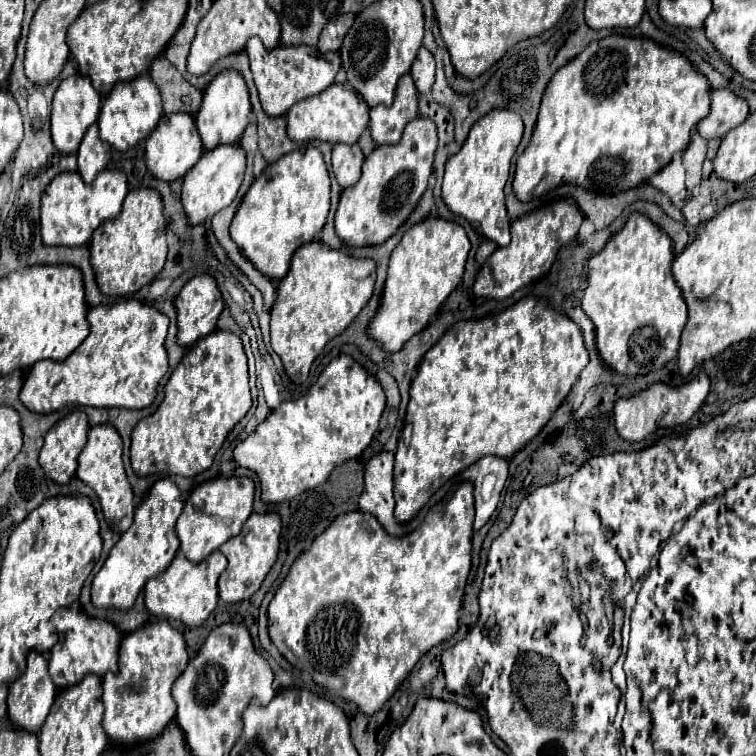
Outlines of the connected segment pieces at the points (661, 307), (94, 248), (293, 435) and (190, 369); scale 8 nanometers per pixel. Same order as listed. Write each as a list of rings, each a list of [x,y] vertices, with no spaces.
[[[637,211],[631,213],[623,229],[605,243],[603,251],[589,259],[589,285],[581,305],[595,325],[597,351],[601,353],[601,359],[621,375],[645,375],[653,369],[661,369],[677,355],[679,337],[687,323],[687,305],[671,273],[673,259],[673,243],[667,233],[653,225],[647,215]]]
[[[133,189],[125,197],[121,213],[101,223],[91,237],[91,265],[97,285],[105,295],[131,295],[149,285],[167,259],[163,201],[155,189]]]
[[[341,355],[321,371],[319,379],[303,397],[299,397],[297,401],[285,401],[281,403],[281,407],[271,411],[271,415],[235,447],[233,455],[239,467],[257,473],[261,481],[261,499],[265,503],[281,503],[325,483],[331,471],[343,461],[357,459],[363,453],[363,449],[371,443],[379,427],[383,409],[385,393],[381,383],[373,375],[369,375],[353,357]]]
[[[213,331],[201,337],[193,347],[187,349],[185,357],[171,373],[165,385],[165,399],[157,407],[157,411],[145,419],[141,419],[131,433],[131,465],[133,471],[141,477],[155,473],[175,473],[193,477],[211,467],[215,453],[221,449],[227,433],[247,415],[251,409],[249,395],[249,379],[247,379],[247,357],[243,353],[241,339],[231,331]]]

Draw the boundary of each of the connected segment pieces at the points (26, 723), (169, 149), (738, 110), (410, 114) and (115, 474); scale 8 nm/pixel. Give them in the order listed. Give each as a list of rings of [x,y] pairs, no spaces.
[[[37,651],[29,653],[25,673],[9,685],[9,719],[21,729],[37,733],[49,715],[55,695],[57,687],[47,673],[45,657]]]
[[[173,113],[163,115],[157,129],[147,137],[147,149],[145,149],[145,161],[149,171],[161,179],[161,181],[173,181],[183,177],[201,157],[203,143],[197,133],[195,121],[189,113]]]
[[[715,89],[711,95],[711,113],[701,119],[697,131],[705,139],[723,137],[729,129],[743,123],[749,115],[749,105],[731,89]]]
[[[403,75],[395,89],[395,99],[391,105],[377,105],[371,107],[371,137],[377,145],[397,143],[403,135],[403,129],[409,121],[417,117],[417,89],[413,79]]]
[[[111,423],[91,427],[89,441],[87,441],[87,445],[85,445],[85,449],[81,451],[81,457],[79,457],[77,477],[97,493],[97,497],[101,501],[103,515],[105,515],[107,523],[111,525],[111,529],[115,529],[119,533],[125,533],[131,527],[131,521],[133,521],[135,501],[133,501],[133,491],[131,491],[131,485],[129,485],[125,469],[123,469],[121,449],[123,449],[121,437]]]

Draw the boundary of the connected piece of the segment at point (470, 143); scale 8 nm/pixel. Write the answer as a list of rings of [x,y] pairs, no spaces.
[[[493,109],[481,117],[473,129],[469,131],[459,153],[447,159],[445,163],[445,179],[443,179],[443,201],[455,213],[469,221],[469,225],[491,239],[499,247],[509,245],[509,227],[511,219],[505,209],[503,187],[509,179],[511,159],[523,137],[523,121],[517,113],[509,113],[509,109]]]

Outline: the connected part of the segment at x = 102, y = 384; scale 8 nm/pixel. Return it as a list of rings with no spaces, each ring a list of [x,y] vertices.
[[[137,299],[121,301],[115,305],[97,305],[87,313],[91,333],[85,343],[79,345],[77,353],[71,353],[65,361],[37,361],[27,373],[25,385],[19,399],[35,413],[51,413],[65,405],[91,405],[91,407],[121,407],[121,409],[143,409],[149,407],[157,397],[157,387],[167,373],[167,325],[169,319],[159,309],[145,305]]]

